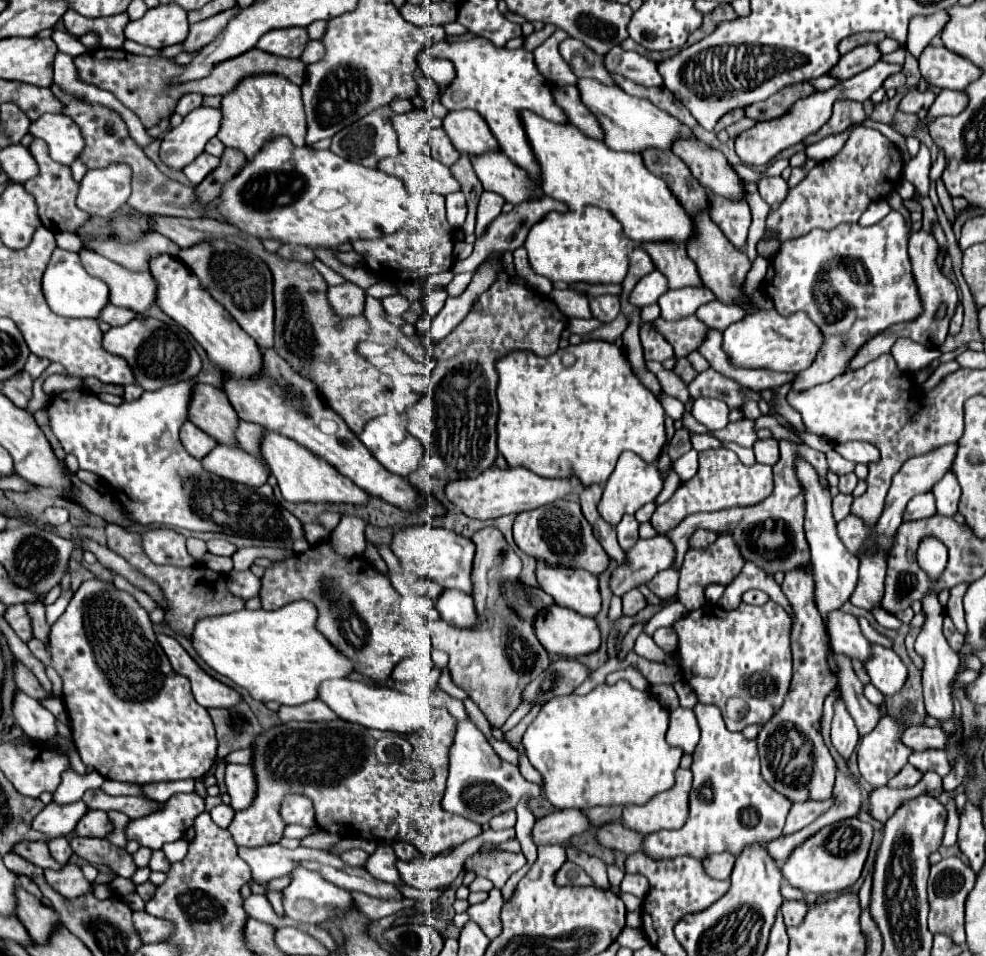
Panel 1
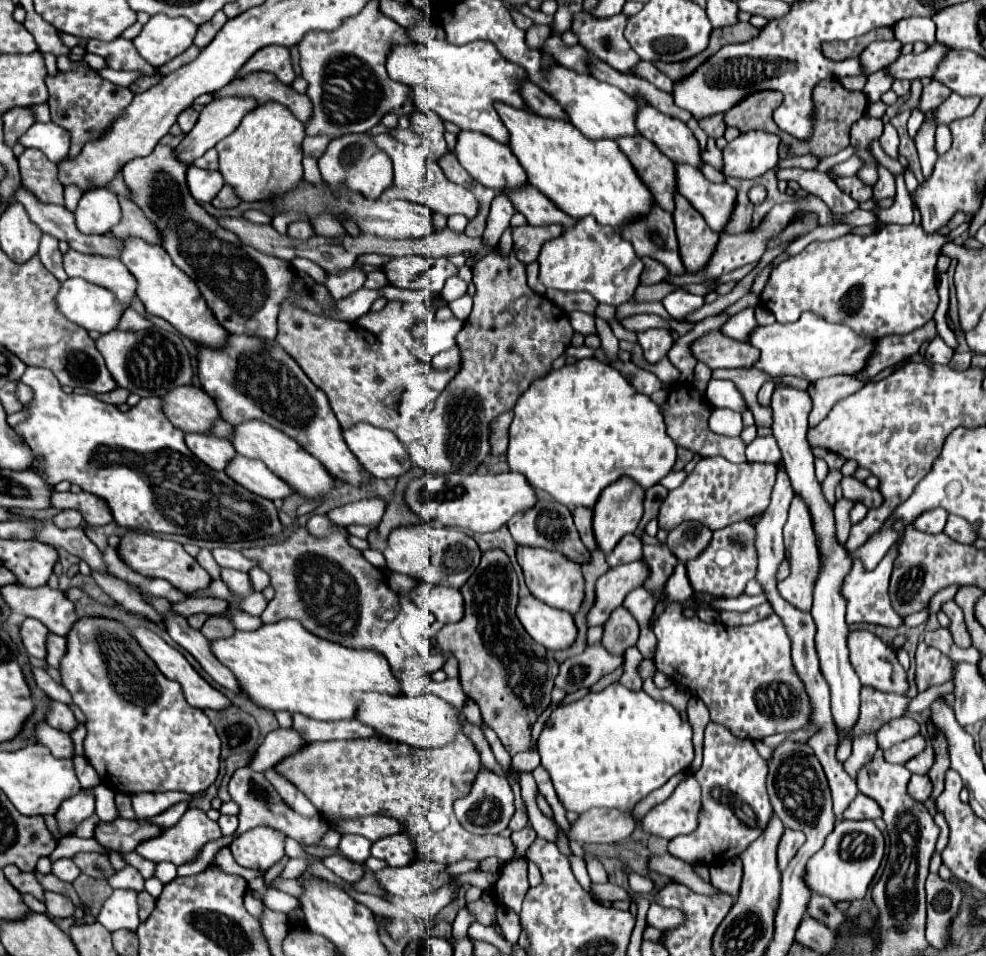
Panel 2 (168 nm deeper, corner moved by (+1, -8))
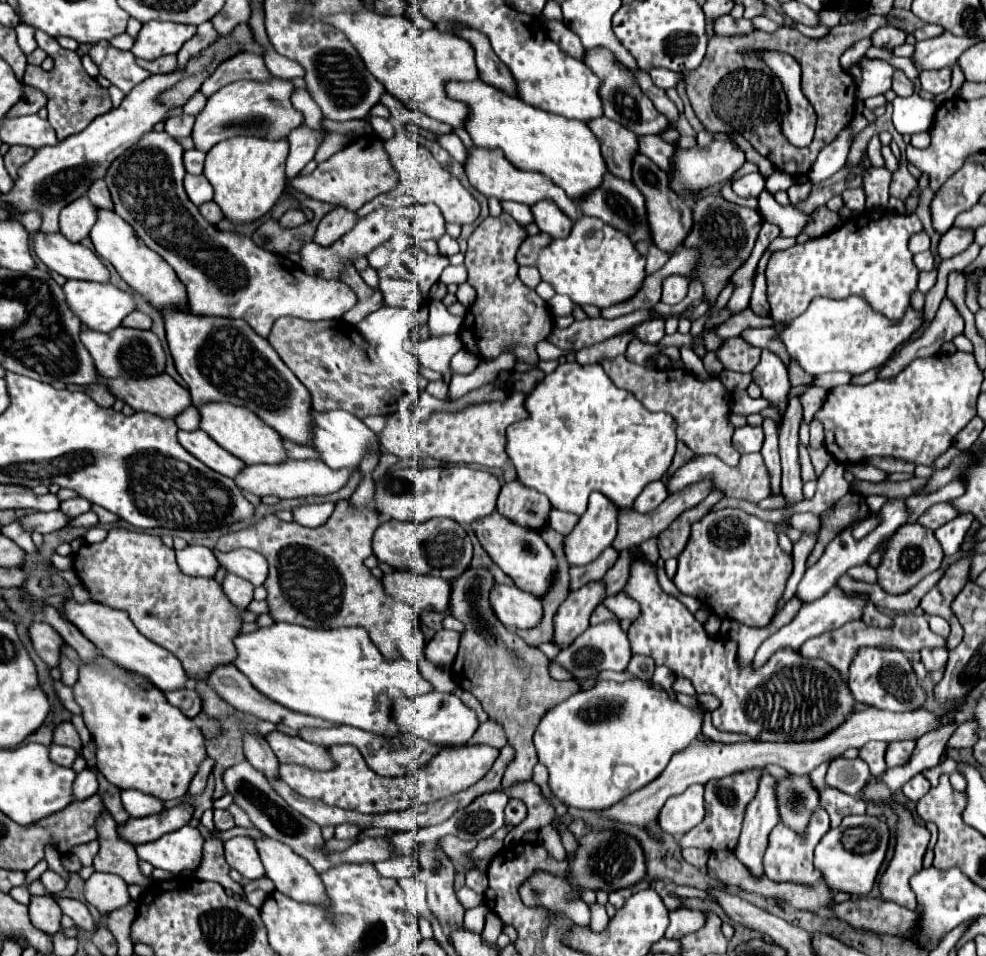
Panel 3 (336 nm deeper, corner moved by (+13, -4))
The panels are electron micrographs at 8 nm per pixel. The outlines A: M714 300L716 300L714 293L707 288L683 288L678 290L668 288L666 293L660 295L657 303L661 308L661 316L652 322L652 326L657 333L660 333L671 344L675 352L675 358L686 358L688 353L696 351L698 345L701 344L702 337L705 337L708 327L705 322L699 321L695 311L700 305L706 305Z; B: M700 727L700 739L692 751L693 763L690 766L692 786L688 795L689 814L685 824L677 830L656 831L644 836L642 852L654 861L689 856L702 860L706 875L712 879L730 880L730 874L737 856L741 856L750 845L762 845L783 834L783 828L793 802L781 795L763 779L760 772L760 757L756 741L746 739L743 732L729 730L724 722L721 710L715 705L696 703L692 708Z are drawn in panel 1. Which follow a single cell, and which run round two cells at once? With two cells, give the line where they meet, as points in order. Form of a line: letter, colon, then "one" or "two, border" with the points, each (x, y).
A: two, border (694, 314), (678, 320), (665, 320), (660, 317)
B: two, border (735, 857), (730, 852), (723, 851), (709, 854), (701, 859)

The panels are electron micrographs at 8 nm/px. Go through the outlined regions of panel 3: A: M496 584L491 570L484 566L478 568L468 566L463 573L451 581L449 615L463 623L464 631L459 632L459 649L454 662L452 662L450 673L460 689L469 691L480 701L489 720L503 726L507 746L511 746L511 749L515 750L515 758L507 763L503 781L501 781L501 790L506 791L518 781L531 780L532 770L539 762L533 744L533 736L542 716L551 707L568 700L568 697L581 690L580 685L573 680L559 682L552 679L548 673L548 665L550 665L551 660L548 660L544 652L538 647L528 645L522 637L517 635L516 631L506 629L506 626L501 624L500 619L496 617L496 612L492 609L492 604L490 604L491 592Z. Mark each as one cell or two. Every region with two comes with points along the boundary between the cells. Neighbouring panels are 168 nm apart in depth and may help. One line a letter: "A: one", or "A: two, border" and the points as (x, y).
A: one

